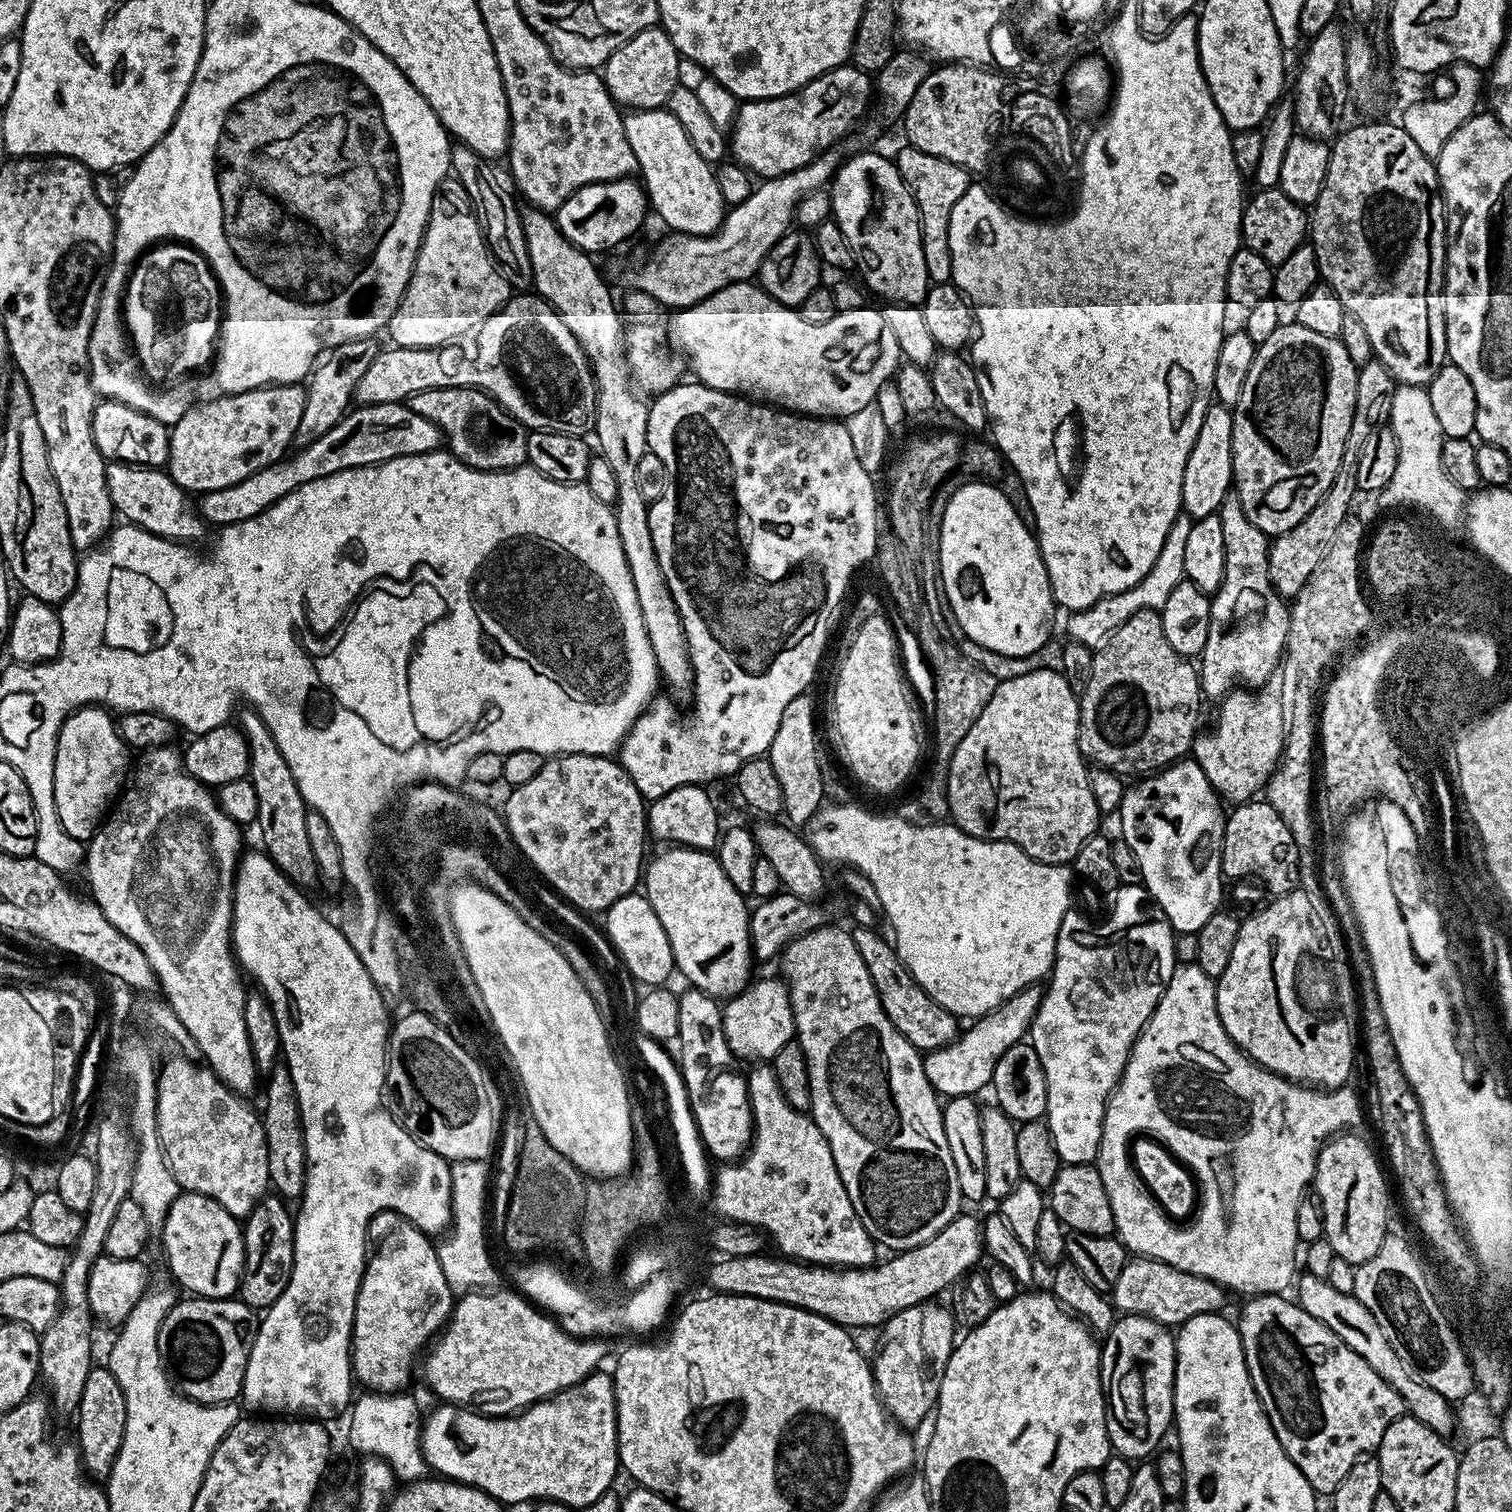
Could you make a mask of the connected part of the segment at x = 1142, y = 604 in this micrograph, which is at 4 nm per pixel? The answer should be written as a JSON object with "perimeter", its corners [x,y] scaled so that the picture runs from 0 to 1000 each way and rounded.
{"perimeter":[[[779,343],[776,348],[774,348],[774,353],[769,361],[767,370],[763,372],[762,380],[757,383],[757,386],[750,388],[747,392],[740,392],[731,397],[727,397],[724,402],[720,402],[718,404],[710,407],[709,419],[710,424],[714,424],[721,429],[724,429],[726,425],[731,423],[731,419],[738,417],[738,415],[742,411],[745,411],[746,407],[749,407],[752,402],[763,402],[767,403],[771,401],[772,390],[774,387],[782,385],[784,382],[783,380],[783,359],[787,356],[787,351],[789,345],[786,343]]]}

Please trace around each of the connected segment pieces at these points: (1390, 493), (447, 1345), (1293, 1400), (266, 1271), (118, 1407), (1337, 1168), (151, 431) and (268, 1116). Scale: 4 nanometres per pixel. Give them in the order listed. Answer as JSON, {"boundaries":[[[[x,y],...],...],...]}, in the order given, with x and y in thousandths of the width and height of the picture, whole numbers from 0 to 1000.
{"boundaries":[[[[926,254],[922,261],[922,269],[919,276],[919,282],[922,290],[925,290],[925,311],[922,311],[922,316],[911,327],[918,336],[923,336],[925,333],[935,333],[942,339],[945,339],[952,347],[960,347],[968,342],[970,339],[970,325],[965,323],[956,313],[954,308],[954,295],[956,290],[954,282],[951,282],[951,276],[948,274],[948,269],[946,269],[946,261],[944,256],[938,254]]],[[[328,854],[305,856],[296,876],[282,892],[279,899],[280,913],[291,923],[288,925],[312,930],[321,937],[337,937],[380,917],[397,904],[399,886],[378,884],[344,854]]],[[[831,856],[826,859],[828,860],[821,866],[819,880],[823,891],[823,900],[837,938],[840,938],[840,943],[843,946],[845,954],[848,954],[848,959],[851,959],[851,962],[854,965],[856,970],[858,970],[858,972],[861,972],[864,980],[866,980],[866,983],[870,987],[880,988],[885,983],[885,980],[888,980],[888,978],[890,978],[890,975],[893,975],[893,970],[896,970],[900,964],[909,961],[914,954],[914,948],[917,948],[917,943],[919,943],[919,940],[929,936],[929,925],[910,908],[909,903],[906,903],[906,901],[903,901],[903,898],[896,896],[896,893],[893,893],[893,890],[890,890],[890,888],[888,888],[888,885],[885,885],[885,882],[882,882],[882,880],[880,880],[880,877],[872,874],[872,872],[866,872],[866,869],[864,869],[864,866],[860,865],[856,859],[851,860],[852,858],[849,856]]],[[[177,790],[167,799],[161,808],[161,813],[161,842],[159,843],[158,859],[166,865],[176,866],[184,858],[192,848],[194,840],[194,816],[196,811],[191,797],[185,790]]],[[[62,903],[57,911],[52,932],[53,940],[50,946],[53,948],[52,960],[56,967],[56,972],[64,979],[71,979],[74,976],[74,970],[79,961],[82,944],[83,943],[83,925],[78,911],[70,903]]],[[[894,747],[884,750],[874,759],[870,764],[870,777],[869,778],[869,788],[873,792],[873,797],[876,801],[876,817],[885,831],[891,836],[895,837],[902,836],[909,829],[911,829],[911,824],[914,824],[918,812],[918,783],[915,781],[915,775],[913,773],[913,767],[910,762]]],[[[67,264],[61,274],[61,286],[69,305],[104,310],[108,310],[111,306],[113,291],[112,281],[104,279],[104,276],[99,276],[99,274],[94,274],[94,271],[89,271],[89,269]]],[[[183,705],[181,706],[177,714],[177,718],[175,720],[173,740],[176,750],[176,758],[178,761],[179,783],[186,792],[196,795],[200,792],[201,782],[202,782],[202,776],[204,776],[200,734],[197,729],[197,724],[194,721],[193,712],[190,710],[190,706]]]]}

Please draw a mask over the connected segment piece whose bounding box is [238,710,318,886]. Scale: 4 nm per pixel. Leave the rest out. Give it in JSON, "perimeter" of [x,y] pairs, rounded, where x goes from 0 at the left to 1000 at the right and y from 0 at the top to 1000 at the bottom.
{"perimeter":[[[163,470],[159,472],[157,481],[161,485],[165,493],[164,513],[171,525],[169,541],[172,553],[175,555],[174,563],[177,564],[179,568],[194,585],[206,585],[209,579],[210,582],[210,572],[205,560],[205,552],[202,552],[202,541],[205,535],[201,531],[197,522],[197,517],[194,517],[194,512],[192,512],[192,507],[189,501],[187,501],[187,496],[184,496],[184,491],[181,491],[176,478],[173,478],[169,470]]]}

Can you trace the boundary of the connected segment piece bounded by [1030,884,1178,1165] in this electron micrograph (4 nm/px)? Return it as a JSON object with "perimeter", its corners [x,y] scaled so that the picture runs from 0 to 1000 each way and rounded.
{"perimeter":[[[741,585],[735,591],[737,602],[731,610],[722,610],[708,601],[700,612],[698,636],[681,681],[681,690],[692,710],[692,744],[702,771],[724,768],[733,726],[741,716],[749,692],[763,671],[779,637],[778,618],[771,608],[759,607],[756,598],[759,594],[756,585]]]}

